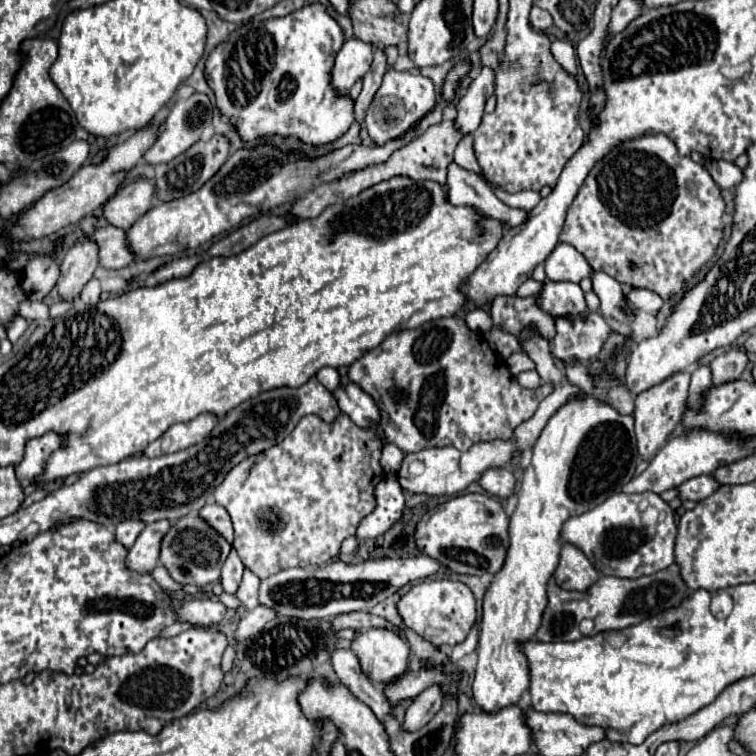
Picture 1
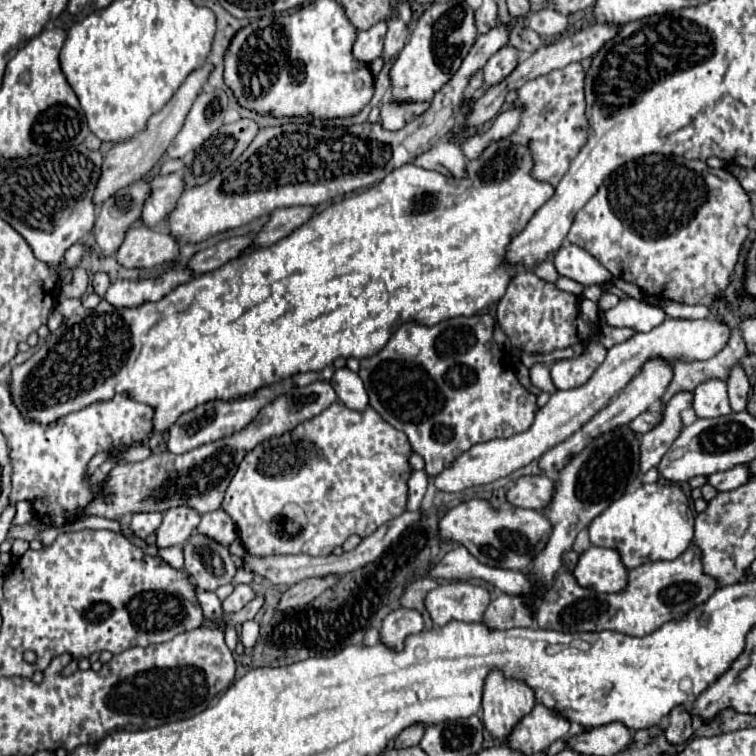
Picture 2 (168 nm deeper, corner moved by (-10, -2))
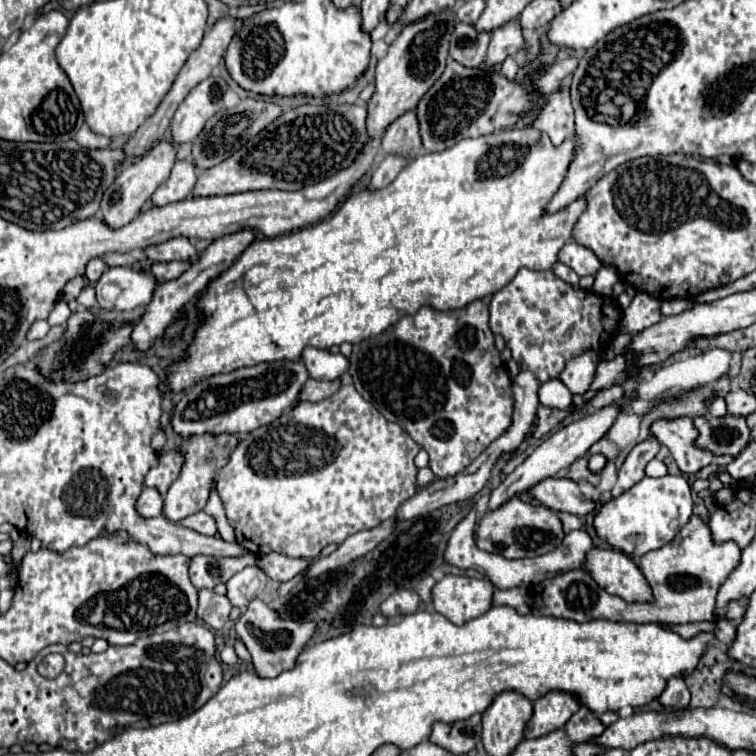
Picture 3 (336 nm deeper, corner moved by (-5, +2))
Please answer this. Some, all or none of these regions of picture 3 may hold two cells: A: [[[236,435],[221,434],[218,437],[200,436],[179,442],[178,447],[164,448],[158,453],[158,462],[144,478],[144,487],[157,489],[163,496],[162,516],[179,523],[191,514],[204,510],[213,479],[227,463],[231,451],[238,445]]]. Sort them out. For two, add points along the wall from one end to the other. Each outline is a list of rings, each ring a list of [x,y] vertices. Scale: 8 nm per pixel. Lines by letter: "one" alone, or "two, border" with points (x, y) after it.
A: two, border (179, 446), (184, 456), (184, 462), (178, 476), (168, 487), (164, 495)

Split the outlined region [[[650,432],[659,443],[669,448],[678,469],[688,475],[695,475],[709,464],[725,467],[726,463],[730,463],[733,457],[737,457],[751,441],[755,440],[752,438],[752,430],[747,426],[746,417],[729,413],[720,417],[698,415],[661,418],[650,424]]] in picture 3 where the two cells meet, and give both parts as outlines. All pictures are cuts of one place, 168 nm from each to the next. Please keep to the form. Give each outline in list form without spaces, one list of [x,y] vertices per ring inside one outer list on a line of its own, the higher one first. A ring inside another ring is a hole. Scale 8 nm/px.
[[[728,413],[720,417],[698,415],[692,419],[698,432],[694,445],[711,456],[737,457],[755,440],[744,416]]]
[[[692,417],[654,420],[650,424],[650,432],[651,435],[655,435],[659,443],[669,448],[676,466],[683,474],[695,475],[709,464],[725,467],[726,463],[733,460],[733,457],[711,456],[710,453],[702,452],[694,445],[698,432],[694,429]]]

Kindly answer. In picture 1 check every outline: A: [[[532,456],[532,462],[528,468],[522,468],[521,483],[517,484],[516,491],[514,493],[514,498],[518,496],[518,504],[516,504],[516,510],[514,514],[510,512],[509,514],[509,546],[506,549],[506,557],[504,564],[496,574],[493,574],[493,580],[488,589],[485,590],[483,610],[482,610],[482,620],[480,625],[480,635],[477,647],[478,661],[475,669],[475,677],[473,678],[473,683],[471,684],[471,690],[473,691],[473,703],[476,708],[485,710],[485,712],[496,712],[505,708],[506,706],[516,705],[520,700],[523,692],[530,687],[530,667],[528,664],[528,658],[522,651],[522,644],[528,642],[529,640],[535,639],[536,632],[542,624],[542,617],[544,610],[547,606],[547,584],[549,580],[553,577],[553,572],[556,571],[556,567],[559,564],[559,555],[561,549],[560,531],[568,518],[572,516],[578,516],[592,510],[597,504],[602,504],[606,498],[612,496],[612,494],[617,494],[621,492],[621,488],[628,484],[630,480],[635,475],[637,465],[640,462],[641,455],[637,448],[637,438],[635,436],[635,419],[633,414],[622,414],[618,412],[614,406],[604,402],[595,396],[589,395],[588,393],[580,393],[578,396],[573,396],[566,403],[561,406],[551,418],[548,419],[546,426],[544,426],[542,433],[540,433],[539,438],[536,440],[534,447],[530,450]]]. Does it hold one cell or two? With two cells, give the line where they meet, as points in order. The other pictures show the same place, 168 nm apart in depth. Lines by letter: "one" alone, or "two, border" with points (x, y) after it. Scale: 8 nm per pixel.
A: one

